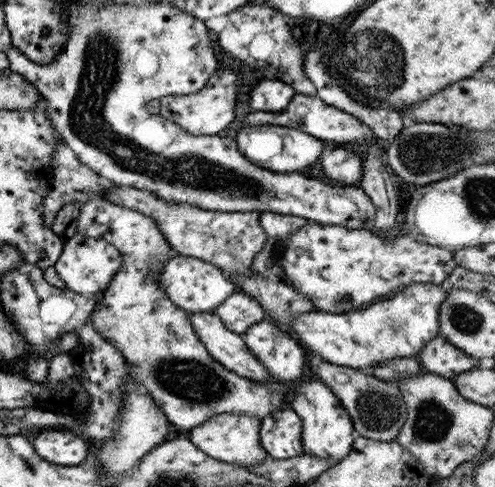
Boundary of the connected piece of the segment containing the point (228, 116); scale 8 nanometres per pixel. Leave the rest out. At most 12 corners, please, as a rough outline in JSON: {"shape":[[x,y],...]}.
{"shape":[[216,70],[185,96],[161,96],[159,112],[194,136],[235,118],[240,80]]}

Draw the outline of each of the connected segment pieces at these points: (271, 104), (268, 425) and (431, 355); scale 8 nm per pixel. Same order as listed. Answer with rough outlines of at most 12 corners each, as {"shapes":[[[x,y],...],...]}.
{"shapes":[[[261,79],[249,91],[253,111],[283,112],[295,90]],[[290,408],[260,421],[274,459],[303,455],[301,419]],[[439,334],[415,359],[424,372],[449,380],[477,360]]]}

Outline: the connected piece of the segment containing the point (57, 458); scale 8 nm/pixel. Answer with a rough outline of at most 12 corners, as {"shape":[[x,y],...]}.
{"shape":[[66,428],[43,430],[32,447],[46,462],[78,466],[87,441]]}

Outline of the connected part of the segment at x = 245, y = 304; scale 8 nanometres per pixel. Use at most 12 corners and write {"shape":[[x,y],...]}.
{"shape":[[231,293],[213,310],[241,336],[265,316],[245,293]]}

